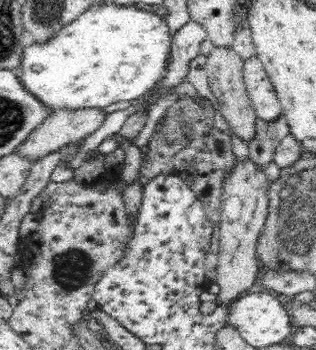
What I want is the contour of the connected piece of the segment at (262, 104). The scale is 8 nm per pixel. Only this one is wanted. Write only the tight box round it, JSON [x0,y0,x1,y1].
[243,55,283,122]

